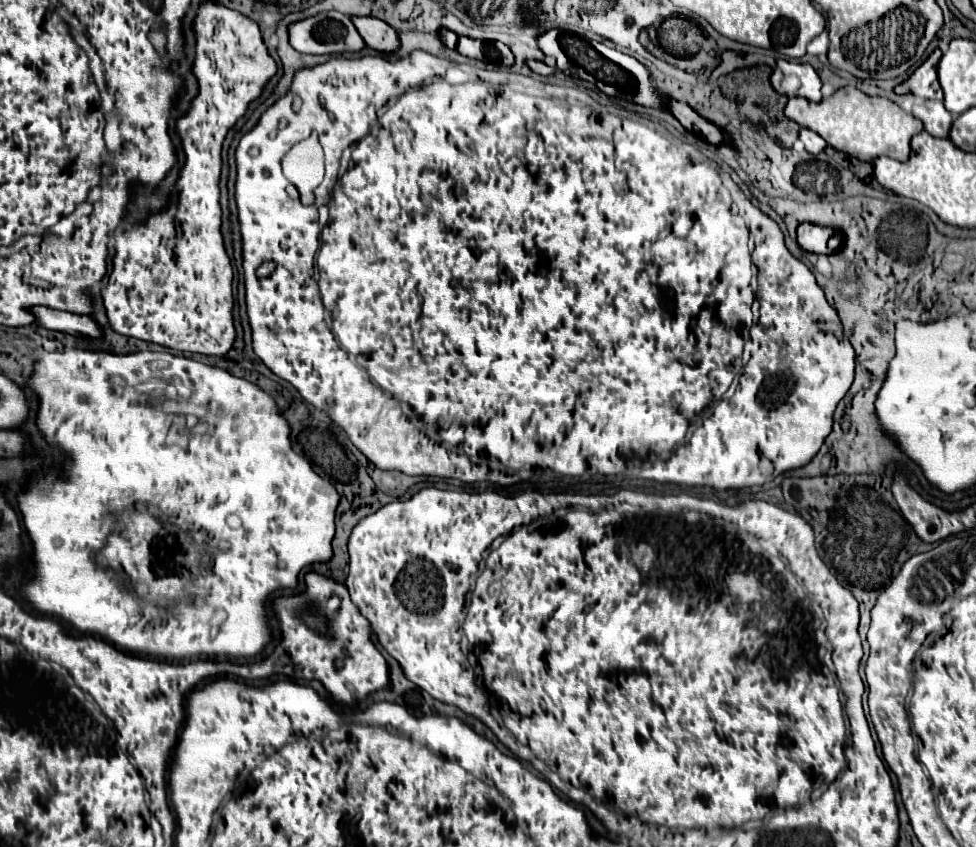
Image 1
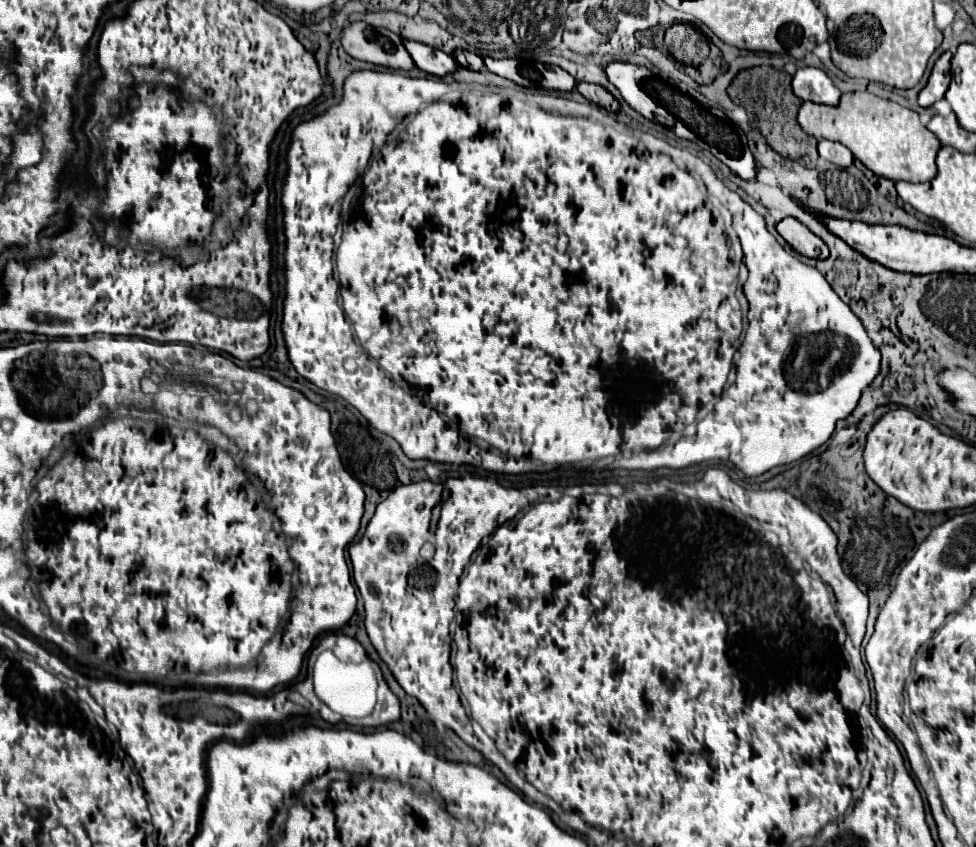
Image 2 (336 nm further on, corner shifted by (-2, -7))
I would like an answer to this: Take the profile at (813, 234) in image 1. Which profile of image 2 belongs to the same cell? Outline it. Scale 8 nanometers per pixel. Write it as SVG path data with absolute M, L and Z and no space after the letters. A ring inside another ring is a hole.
M784 218L776 224L778 234L800 254L808 258L828 258L828 246L796 218Z

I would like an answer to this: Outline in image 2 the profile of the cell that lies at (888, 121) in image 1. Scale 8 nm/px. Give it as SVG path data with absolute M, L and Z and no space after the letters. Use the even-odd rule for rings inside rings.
M848 92L842 94L838 106L804 102L798 112L798 122L806 134L844 144L868 170L894 182L928 182L938 174L936 154L942 146L940 140L920 122L918 112L888 98L870 92Z

